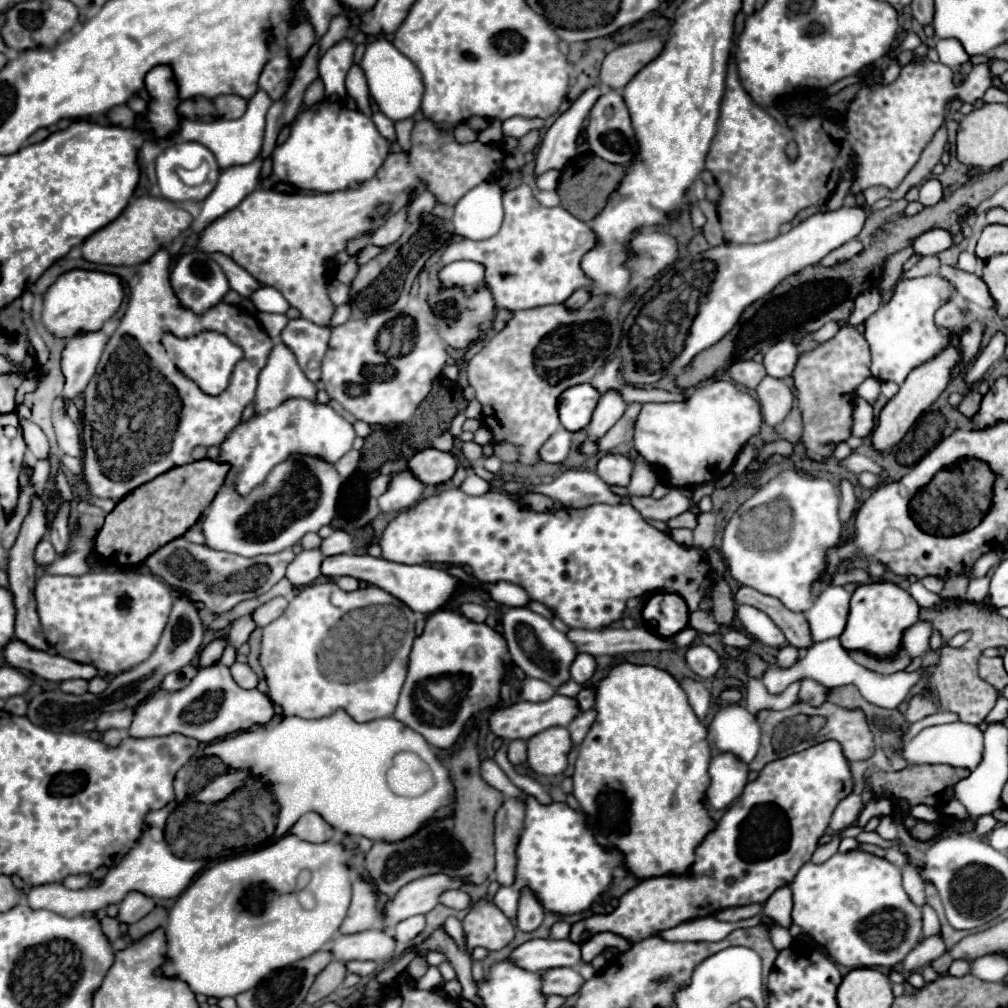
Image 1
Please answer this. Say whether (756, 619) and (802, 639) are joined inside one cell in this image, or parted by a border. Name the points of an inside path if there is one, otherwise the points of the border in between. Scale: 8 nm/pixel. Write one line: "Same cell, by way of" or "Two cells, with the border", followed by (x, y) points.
Two cells, with the border (736, 604), (755, 606), (756, 608), (762, 610), (762, 612), (765, 612), (776, 623), (776, 626), (780, 628), (780, 630), (784, 633), (787, 643)

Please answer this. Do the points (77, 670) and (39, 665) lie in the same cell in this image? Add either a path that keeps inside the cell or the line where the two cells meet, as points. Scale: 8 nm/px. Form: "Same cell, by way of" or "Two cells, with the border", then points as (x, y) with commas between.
Same cell, by way of (56, 669)

